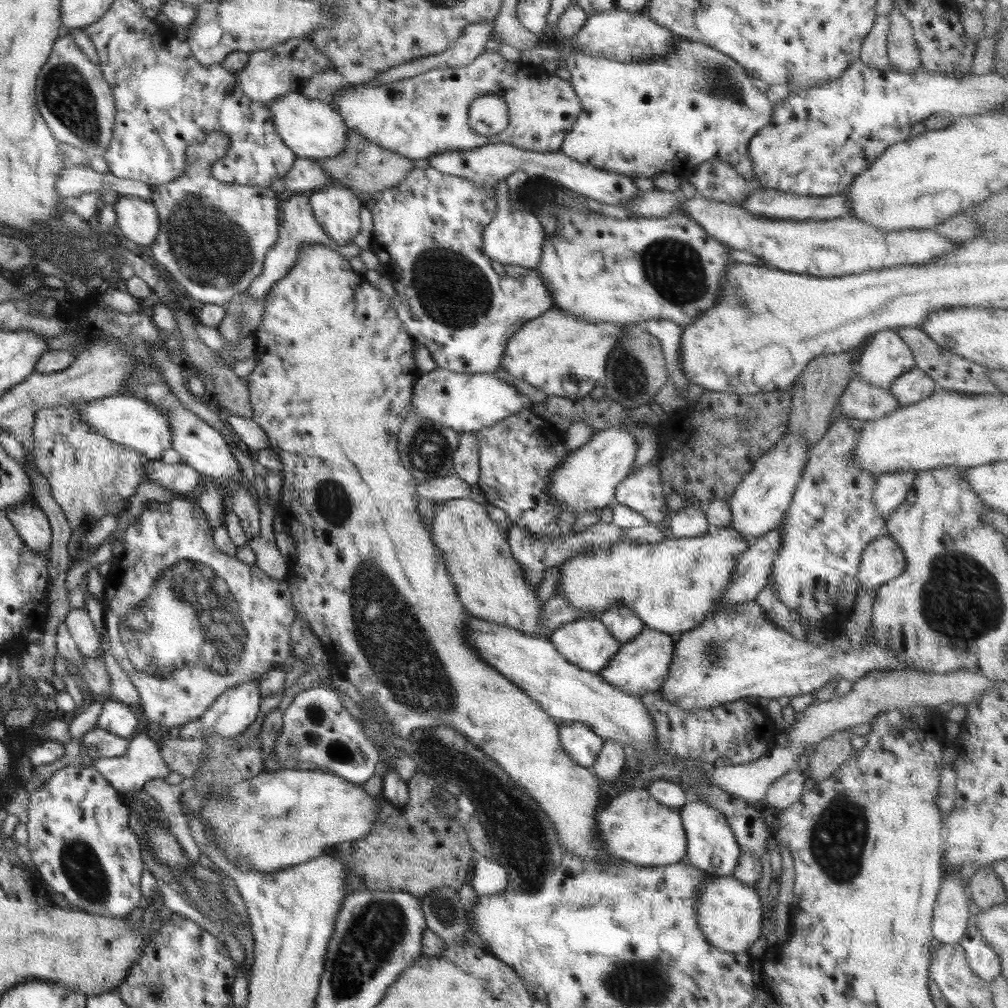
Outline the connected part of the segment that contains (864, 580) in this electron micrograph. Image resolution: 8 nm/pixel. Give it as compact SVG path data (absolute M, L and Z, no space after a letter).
M890 534L880 535L866 546L858 566L862 590L876 590L906 570L904 551Z

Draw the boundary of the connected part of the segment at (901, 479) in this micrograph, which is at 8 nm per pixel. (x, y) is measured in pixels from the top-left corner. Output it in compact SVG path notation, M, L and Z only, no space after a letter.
M890 472L882 473L874 483L872 500L874 508L880 512L886 521L892 516L892 510L896 510L899 504L906 500L906 494L914 483L916 472Z

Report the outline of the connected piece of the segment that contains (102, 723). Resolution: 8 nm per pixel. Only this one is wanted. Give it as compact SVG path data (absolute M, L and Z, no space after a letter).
M107 698L103 699L102 710L93 725L126 738L134 732L137 720L131 706Z

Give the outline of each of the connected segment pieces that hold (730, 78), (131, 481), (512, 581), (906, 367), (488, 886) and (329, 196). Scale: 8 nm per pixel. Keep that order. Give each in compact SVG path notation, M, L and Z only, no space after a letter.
M684 38L678 40L678 46L674 48L674 52L666 54L666 56L656 56L654 60L648 60L648 62L618 62L614 59L604 57L592 57L590 55L582 54L578 49L574 53L564 57L562 65L570 71L572 79L570 80L573 86L575 94L581 101L582 112L575 119L572 130L566 135L566 139L560 146L560 150L585 165L592 165L596 168L615 172L621 175L626 175L630 178L636 178L644 176L644 178L653 178L655 174L662 174L662 172L668 172L668 174L674 174L679 179L684 179L684 176L688 174L694 174L694 170L698 168L703 162L718 159L730 163L734 170L749 183L754 181L754 174L752 174L752 160L748 156L748 141L754 137L754 135L770 123L770 116L772 116L772 102L768 100L770 98L768 94L762 94L762 92L756 88L752 77L748 76L743 66L740 66L738 62L732 60L726 54L718 52L711 46L706 46L700 42L688 41Z
M86 403L42 408L36 412L31 430L35 466L48 481L51 495L62 507L74 532L80 524L86 528L107 514L116 516L128 504L128 498L136 494L136 488L146 481L144 466L149 461L142 452L90 430L81 418Z
M470 498L442 500L434 510L429 526L434 545L444 555L458 598L471 616L543 637L540 625L543 604L538 599L539 586L527 580L520 561L510 552L507 530L492 520L486 506Z
M894 329L875 333L866 348L857 351L856 377L886 390L896 378L914 368L912 350Z
M494 856L479 857L472 876L472 887L480 896L496 896L508 888L508 873Z
M334 184L308 194L309 203L330 246L346 246L360 232L361 203L356 191Z

